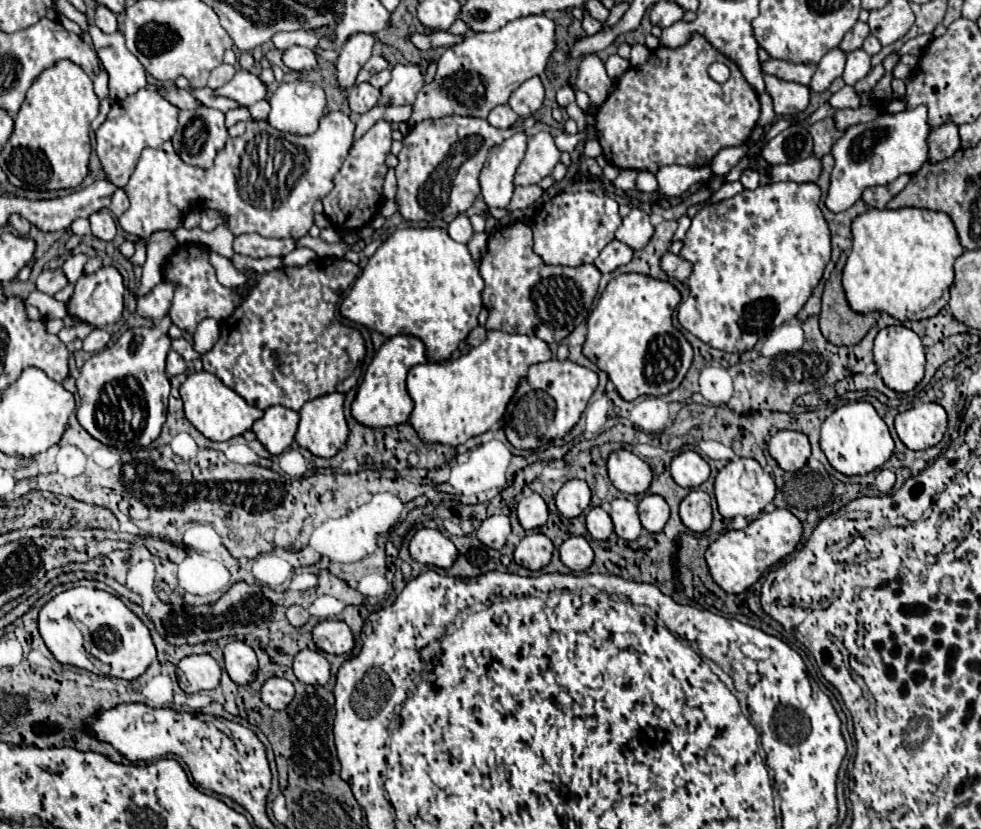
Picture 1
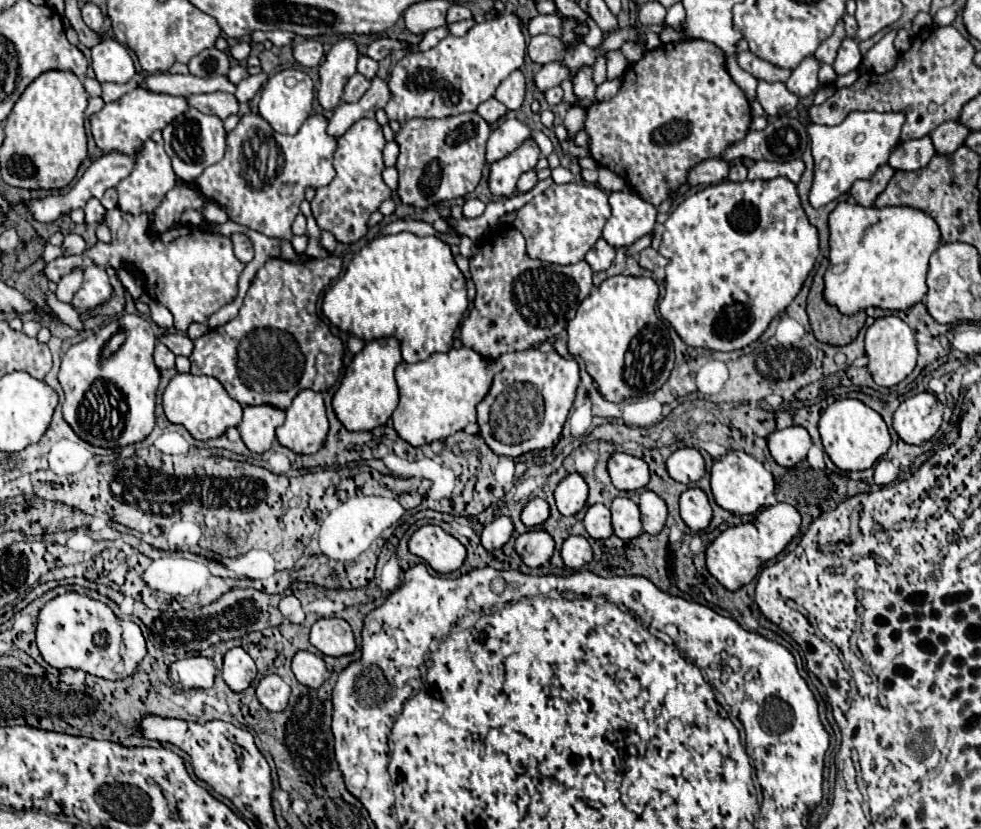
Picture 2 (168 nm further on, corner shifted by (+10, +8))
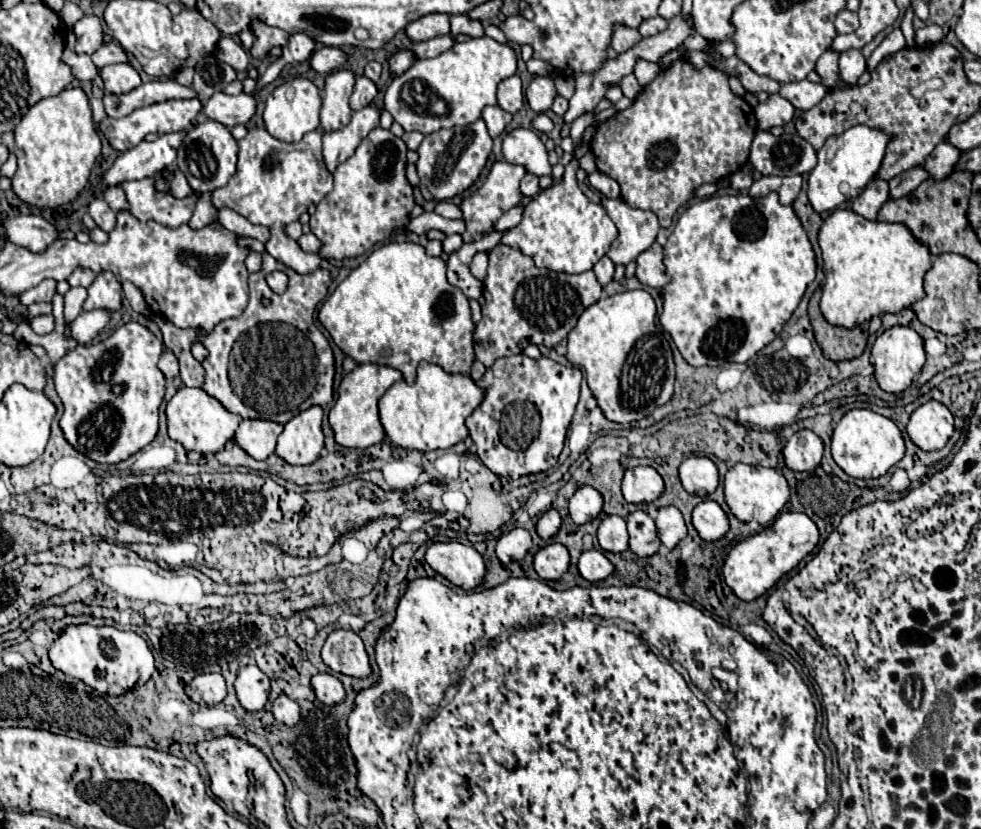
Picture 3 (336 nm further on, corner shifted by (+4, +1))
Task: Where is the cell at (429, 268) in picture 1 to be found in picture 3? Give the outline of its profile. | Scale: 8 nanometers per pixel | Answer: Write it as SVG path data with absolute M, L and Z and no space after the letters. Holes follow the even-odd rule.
M416 243L378 247L322 303L318 321L356 363L394 367L408 385L416 379L420 361L440 365L446 373L470 375L476 359L474 321L466 295L446 281L446 263L428 257Z

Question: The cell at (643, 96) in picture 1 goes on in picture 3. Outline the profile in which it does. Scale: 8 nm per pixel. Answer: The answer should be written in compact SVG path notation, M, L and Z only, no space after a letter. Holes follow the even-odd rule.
M678 59L670 69L662 71L650 85L644 87L632 107L618 111L612 119L596 127L590 149L598 171L618 181L624 203L634 209L656 213L660 225L670 227L676 211L694 197L694 189L704 183L728 179L748 161L748 151L756 129L758 123L752 107L730 91L728 77L722 71L714 67L704 67L698 71L686 59Z

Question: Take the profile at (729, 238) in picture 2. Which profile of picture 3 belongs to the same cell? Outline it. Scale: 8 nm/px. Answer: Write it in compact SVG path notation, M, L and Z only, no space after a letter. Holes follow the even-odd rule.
M738 193L738 195L712 195L706 199L700 199L698 203L690 205L678 219L672 235L668 237L668 243L664 247L664 265L666 265L666 275L670 277L668 285L662 289L662 299L664 299L664 309L660 313L660 325L664 331L672 337L674 345L682 353L682 357L690 365L708 365L708 367L718 367L724 363L746 363L752 355L756 355L762 347L772 343L778 333L782 331L784 323L790 319L794 313L796 305L800 303L806 285L814 281L816 277L816 257L812 251L812 245L806 237L806 231L802 229L796 213L792 211L790 205L780 205L778 195L770 193L768 197L762 199L752 199L748 193Z

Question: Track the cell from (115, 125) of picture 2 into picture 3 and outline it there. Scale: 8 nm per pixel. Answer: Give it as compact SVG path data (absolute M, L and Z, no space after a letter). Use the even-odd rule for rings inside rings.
M188 99L188 101L162 101L162 103L156 103L156 105L148 105L148 107L140 107L136 111L132 111L130 115L126 117L120 117L120 119L112 119L112 117L106 117L102 123L100 123L100 131L104 133L104 137L110 141L110 145L118 151L128 151L132 147L136 147L148 133L174 133L174 131L184 131L184 129L190 129L194 125L194 119L196 115L202 111L202 101L200 99Z

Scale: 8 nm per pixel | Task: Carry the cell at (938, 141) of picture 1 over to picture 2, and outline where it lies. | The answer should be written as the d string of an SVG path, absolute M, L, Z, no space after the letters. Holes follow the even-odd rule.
M926 134L922 138L900 142L894 148L894 152L890 154L888 164L894 170L918 170L918 168L926 166L934 154L936 154L934 144L932 144L930 136Z

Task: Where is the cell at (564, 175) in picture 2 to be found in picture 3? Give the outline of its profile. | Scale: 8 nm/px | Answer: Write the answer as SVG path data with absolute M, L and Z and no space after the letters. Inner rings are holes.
M514 129L504 137L502 143L504 161L522 165L532 175L550 175L552 165L548 163L548 151L540 137L530 129Z

